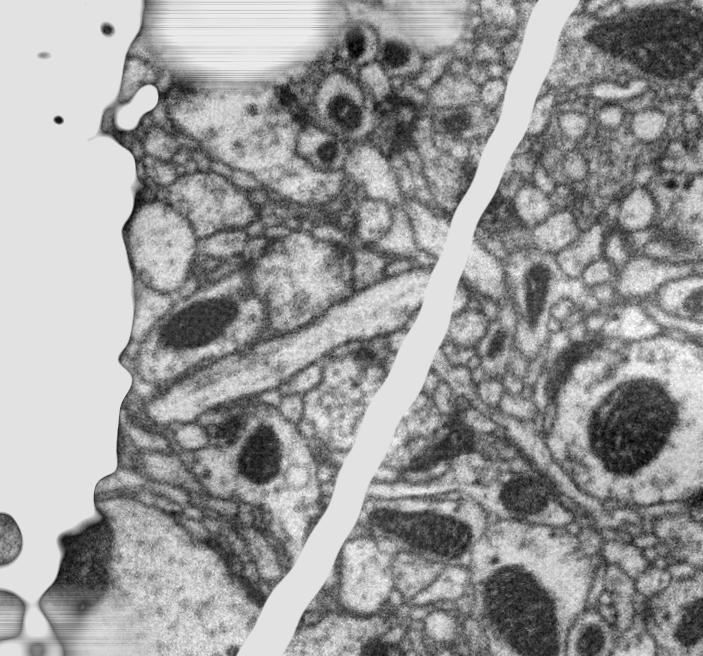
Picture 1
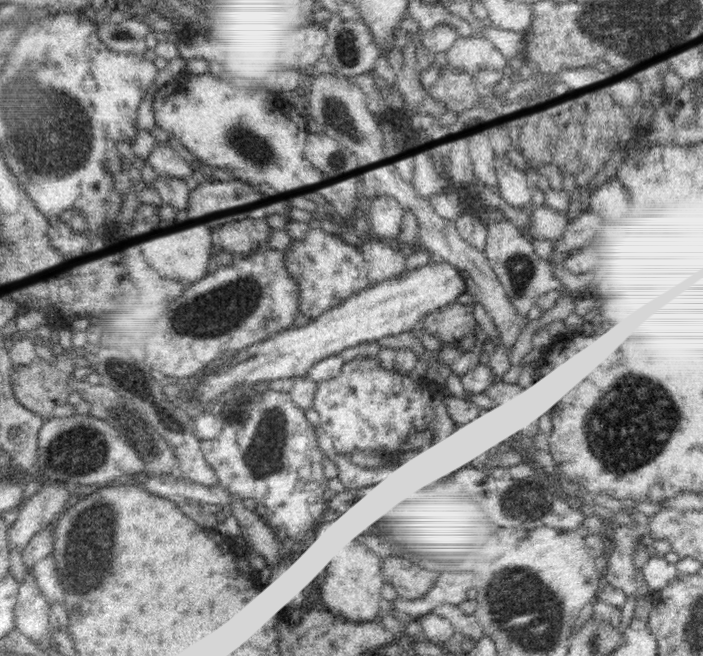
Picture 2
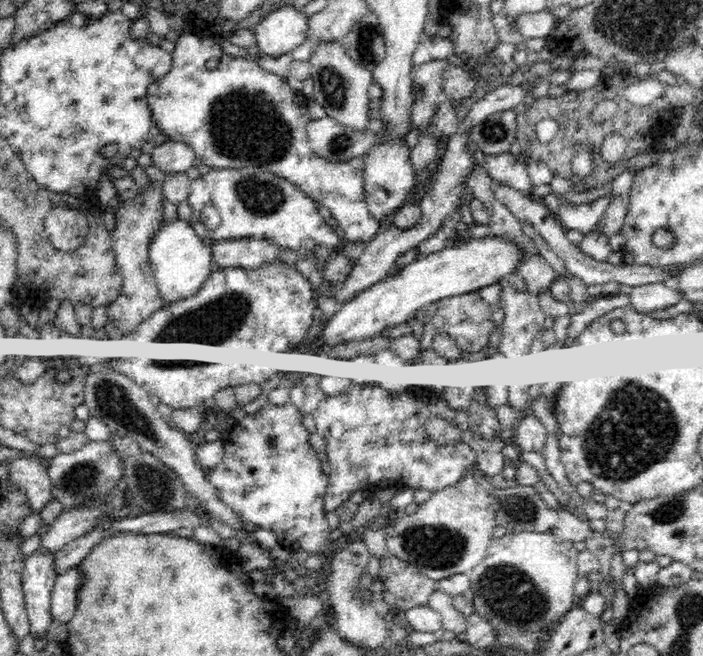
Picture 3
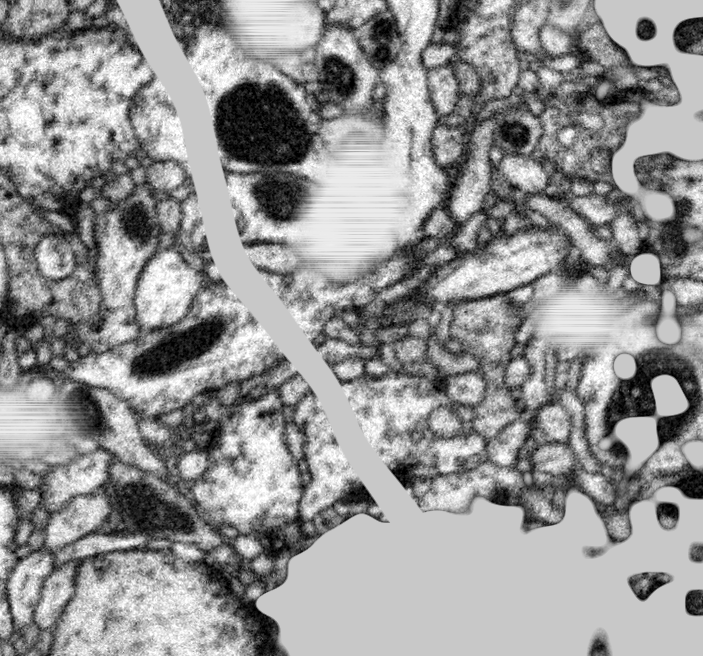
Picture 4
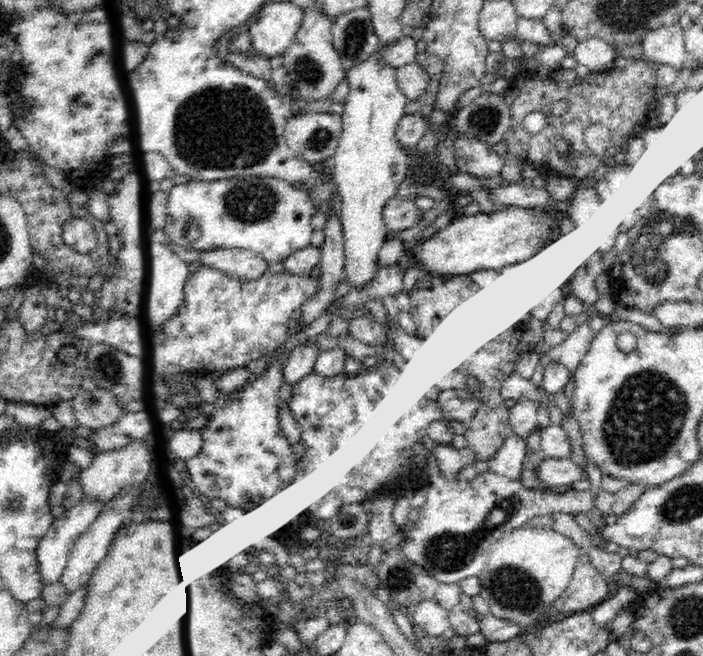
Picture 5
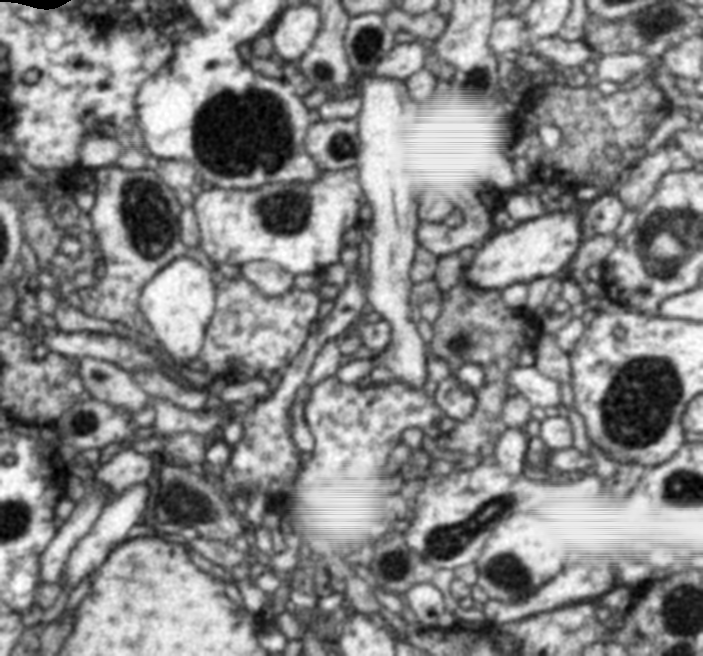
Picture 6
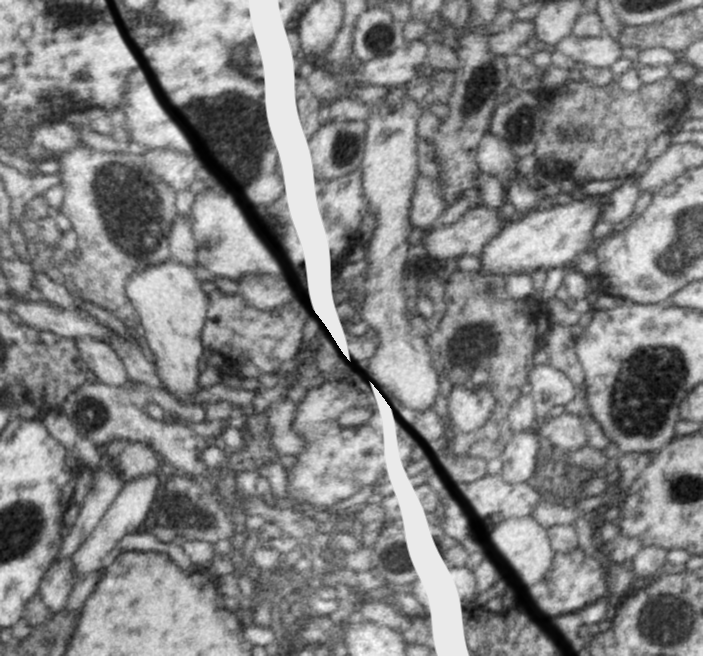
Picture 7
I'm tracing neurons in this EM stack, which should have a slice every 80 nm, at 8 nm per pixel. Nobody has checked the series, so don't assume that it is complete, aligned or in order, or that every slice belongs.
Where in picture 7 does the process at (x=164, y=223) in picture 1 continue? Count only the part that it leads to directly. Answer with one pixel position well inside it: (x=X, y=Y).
(x=170, y=304)

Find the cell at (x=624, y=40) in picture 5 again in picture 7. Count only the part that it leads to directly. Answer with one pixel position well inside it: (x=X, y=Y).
(x=677, y=34)

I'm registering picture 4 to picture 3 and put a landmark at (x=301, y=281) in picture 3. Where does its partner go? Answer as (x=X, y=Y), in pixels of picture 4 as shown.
(x=318, y=283)

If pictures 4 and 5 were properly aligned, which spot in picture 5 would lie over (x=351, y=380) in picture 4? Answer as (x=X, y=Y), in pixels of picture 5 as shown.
(x=326, y=378)

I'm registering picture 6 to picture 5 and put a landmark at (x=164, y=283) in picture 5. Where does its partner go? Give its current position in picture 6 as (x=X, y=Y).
(x=191, y=291)

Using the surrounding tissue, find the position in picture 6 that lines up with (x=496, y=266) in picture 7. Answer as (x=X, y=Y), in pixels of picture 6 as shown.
(x=496, y=271)

